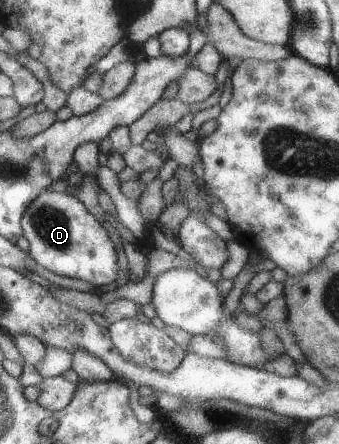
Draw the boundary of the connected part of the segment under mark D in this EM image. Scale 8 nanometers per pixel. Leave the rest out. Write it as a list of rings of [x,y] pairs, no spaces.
[[[42,190],[28,204],[21,226],[30,244],[29,254],[51,272],[92,283],[98,288],[114,283],[118,277],[118,256],[108,231],[77,197]]]

